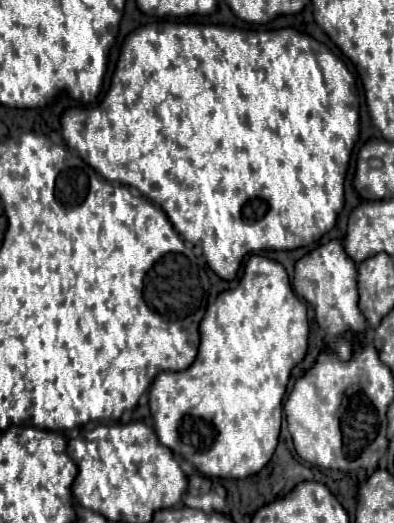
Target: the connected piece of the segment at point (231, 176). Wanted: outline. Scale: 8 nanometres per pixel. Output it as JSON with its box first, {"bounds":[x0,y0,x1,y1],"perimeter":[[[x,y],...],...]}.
{"bounds":[61,21,359,280],"perimeter":[[[162,21],[137,28],[121,46],[109,90],[105,98],[87,110],[65,110],[61,114],[61,136],[67,146],[89,162],[103,178],[137,188],[151,202],[159,204],[183,240],[197,244],[203,240],[201,250],[207,264],[223,280],[233,280],[241,266],[243,256],[261,250],[293,250],[319,240],[335,226],[337,214],[343,208],[343,180],[351,158],[353,144],[359,134],[359,100],[353,90],[355,78],[341,58],[337,58],[325,44],[301,34],[293,28],[281,30],[239,30],[221,28],[215,24],[183,24]]]}

